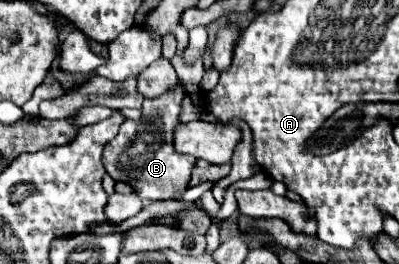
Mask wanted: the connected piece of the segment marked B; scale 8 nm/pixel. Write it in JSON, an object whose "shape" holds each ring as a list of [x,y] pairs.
{"shape":[[[182,80],[178,86],[154,100],[144,100],[144,118],[124,120],[116,138],[106,144],[102,164],[106,174],[116,182],[128,182],[144,200],[176,200],[190,182],[196,158],[174,150],[174,130],[180,124],[180,104],[186,96]]]}

